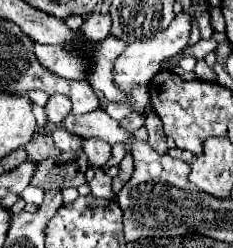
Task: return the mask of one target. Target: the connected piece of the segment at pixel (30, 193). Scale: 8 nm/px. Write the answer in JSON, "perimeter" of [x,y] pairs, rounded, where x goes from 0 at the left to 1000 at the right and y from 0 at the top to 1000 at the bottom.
{"perimeter":[[[124,746],[124,754],[90,778],[90,794],[107,802],[107,819],[150,819],[150,827],[176,827],[176,819],[185,819],[185,762]]]}

